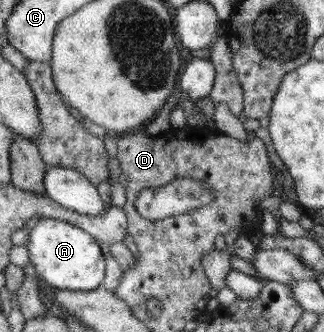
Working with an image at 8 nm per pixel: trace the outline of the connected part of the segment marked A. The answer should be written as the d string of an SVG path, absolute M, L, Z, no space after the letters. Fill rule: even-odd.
M44 218L36 223L36 226L28 235L29 243L26 249L29 253L30 263L35 267L40 282L47 282L48 285L61 290L69 291L91 291L102 287L105 277L105 255L101 250L100 243L89 233L71 225L69 222Z

